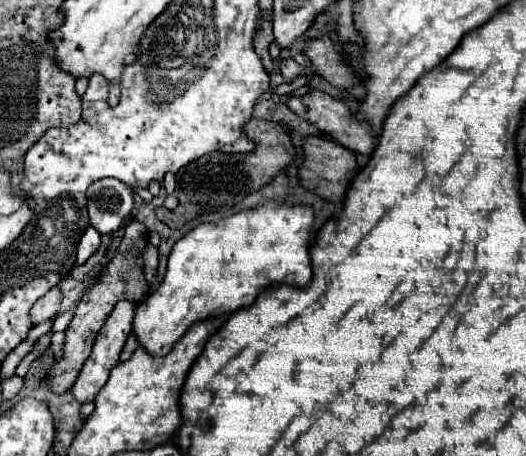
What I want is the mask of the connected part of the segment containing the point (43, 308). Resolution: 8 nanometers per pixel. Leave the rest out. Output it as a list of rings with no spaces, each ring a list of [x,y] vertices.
[[[59,286],[51,288],[43,298],[39,298],[39,300],[35,302],[33,310],[31,310],[31,320],[33,320],[33,324],[39,324],[39,322],[43,322],[43,320],[55,316],[57,310],[59,310],[59,306],[61,306],[61,300],[63,300],[63,294],[61,294]]]

